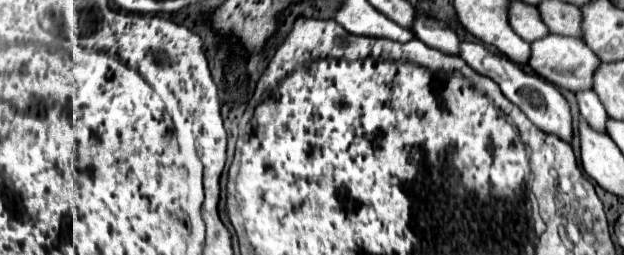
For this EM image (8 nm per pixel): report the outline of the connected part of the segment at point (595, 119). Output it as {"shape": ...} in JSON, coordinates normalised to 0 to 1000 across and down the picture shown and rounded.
{"shape":[[[929,353],[929,361],[923,361],[923,400],[926,400],[926,424],[929,424],[933,463],[936,463],[952,510],[971,518],[974,447],[971,447],[965,400],[958,392],[958,376],[952,369],[952,353]]]}

